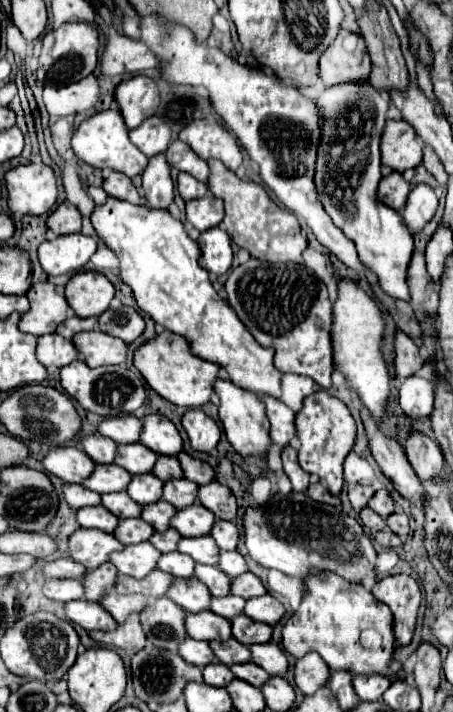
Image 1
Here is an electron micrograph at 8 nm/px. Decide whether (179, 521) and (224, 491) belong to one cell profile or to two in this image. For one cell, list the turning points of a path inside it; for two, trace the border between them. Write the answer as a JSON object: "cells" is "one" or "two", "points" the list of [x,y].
{"cells":"two","points":[[197,503],[200,503],[202,504],[202,506],[208,508],[208,510],[211,510],[212,514],[214,514],[215,516],[215,519]]}

